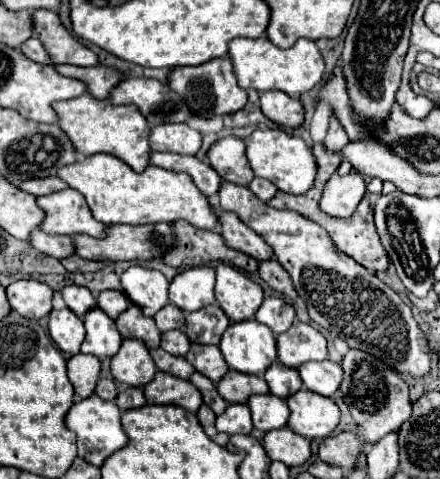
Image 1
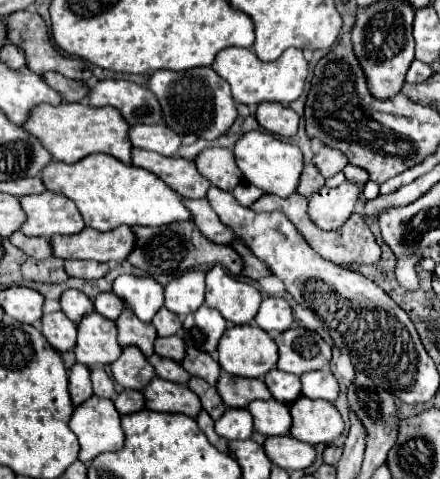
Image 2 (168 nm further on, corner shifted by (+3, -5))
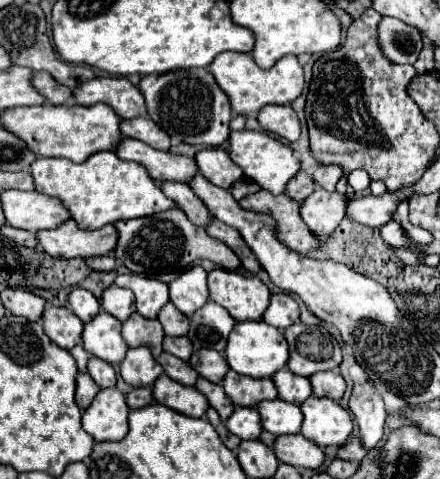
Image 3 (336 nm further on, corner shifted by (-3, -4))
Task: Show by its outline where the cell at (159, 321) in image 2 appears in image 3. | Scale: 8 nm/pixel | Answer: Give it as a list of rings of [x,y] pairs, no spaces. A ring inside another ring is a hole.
[[[168,302],[160,310],[158,320],[160,320],[166,336],[186,336],[188,334],[188,318],[172,302]]]

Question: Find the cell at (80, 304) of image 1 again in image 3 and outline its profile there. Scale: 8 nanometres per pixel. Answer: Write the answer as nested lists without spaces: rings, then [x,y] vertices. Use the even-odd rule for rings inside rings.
[[[74,288],[74,290],[70,292],[68,302],[70,302],[70,308],[74,310],[74,314],[76,314],[82,322],[92,320],[92,318],[100,312],[100,302],[98,302],[98,298],[96,298],[92,292],[84,290],[84,288]]]

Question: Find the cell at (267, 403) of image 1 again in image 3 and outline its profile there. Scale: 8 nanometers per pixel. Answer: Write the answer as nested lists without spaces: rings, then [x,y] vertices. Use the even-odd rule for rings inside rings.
[[[264,400],[256,406],[262,416],[262,428],[272,432],[274,436],[280,434],[298,434],[302,424],[302,412],[296,404],[284,400]]]

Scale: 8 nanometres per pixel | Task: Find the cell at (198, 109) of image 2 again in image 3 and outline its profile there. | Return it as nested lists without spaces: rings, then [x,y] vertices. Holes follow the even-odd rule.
[[[208,68],[150,74],[140,80],[138,88],[146,98],[150,118],[170,134],[174,144],[188,142],[188,144],[220,146],[230,138],[232,106],[226,92],[216,84]]]

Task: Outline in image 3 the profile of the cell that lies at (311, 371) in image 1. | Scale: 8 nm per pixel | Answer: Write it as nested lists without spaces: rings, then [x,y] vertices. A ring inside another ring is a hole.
[[[328,370],[328,372],[316,372],[310,376],[310,384],[316,396],[326,396],[332,400],[340,400],[344,390],[346,390],[346,382],[340,376],[340,372],[336,370]]]

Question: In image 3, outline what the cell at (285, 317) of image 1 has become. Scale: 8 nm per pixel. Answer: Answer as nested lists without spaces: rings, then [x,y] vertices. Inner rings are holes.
[[[274,294],[268,310],[264,312],[264,322],[274,328],[288,328],[298,320],[298,302],[290,294]]]

